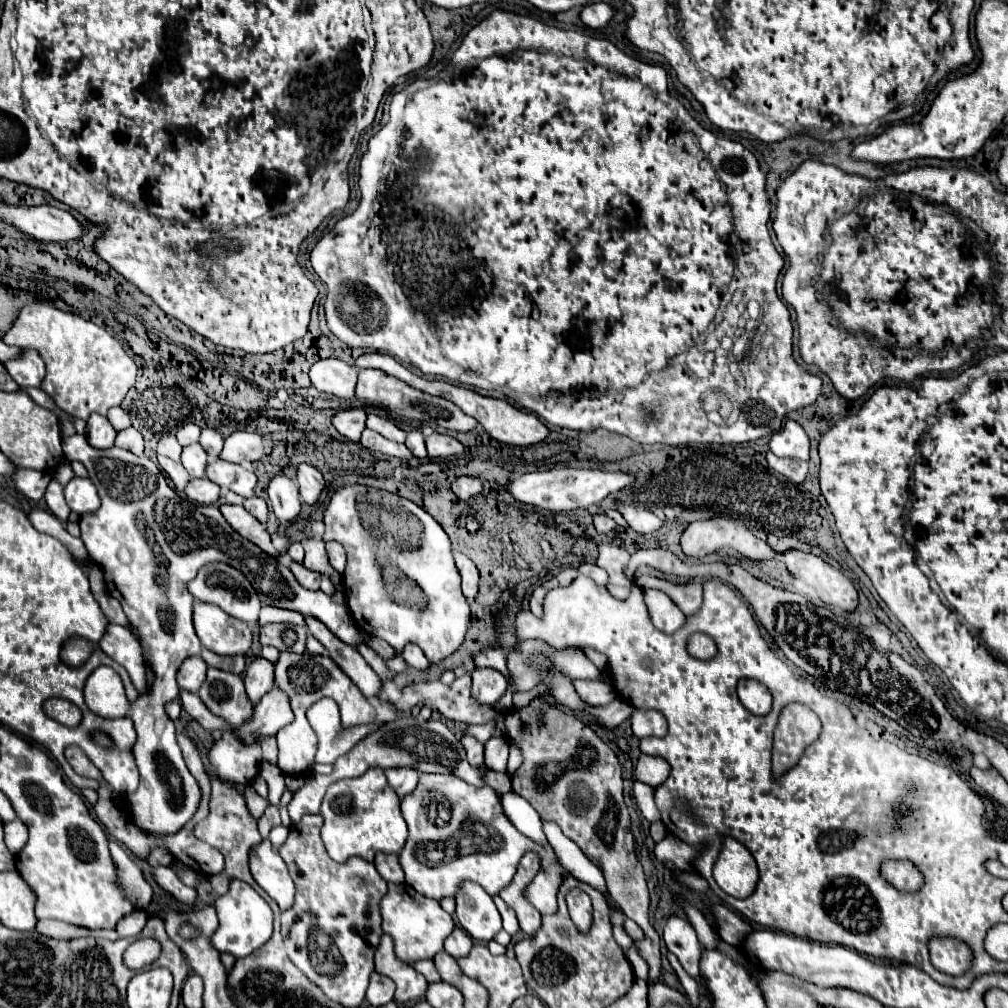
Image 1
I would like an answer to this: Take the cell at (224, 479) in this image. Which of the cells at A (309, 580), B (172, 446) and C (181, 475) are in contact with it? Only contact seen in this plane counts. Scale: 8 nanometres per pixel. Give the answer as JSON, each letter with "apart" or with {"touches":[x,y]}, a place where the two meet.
{"A":"apart","B":"apart","C":"apart"}

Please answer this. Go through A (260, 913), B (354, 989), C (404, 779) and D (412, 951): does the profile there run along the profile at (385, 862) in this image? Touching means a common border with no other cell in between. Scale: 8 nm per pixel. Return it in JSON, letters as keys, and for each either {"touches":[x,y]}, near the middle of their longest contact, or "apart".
{"A":"apart","B":{"touches":[379,874]},"C":"apart","D":{"touches":[395,882]}}

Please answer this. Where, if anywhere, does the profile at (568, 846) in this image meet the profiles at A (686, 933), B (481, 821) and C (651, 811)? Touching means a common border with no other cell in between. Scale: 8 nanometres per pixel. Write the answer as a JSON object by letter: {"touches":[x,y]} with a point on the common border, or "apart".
{"A":"apart","B":{"touches":[558,860]},"C":"apart"}

